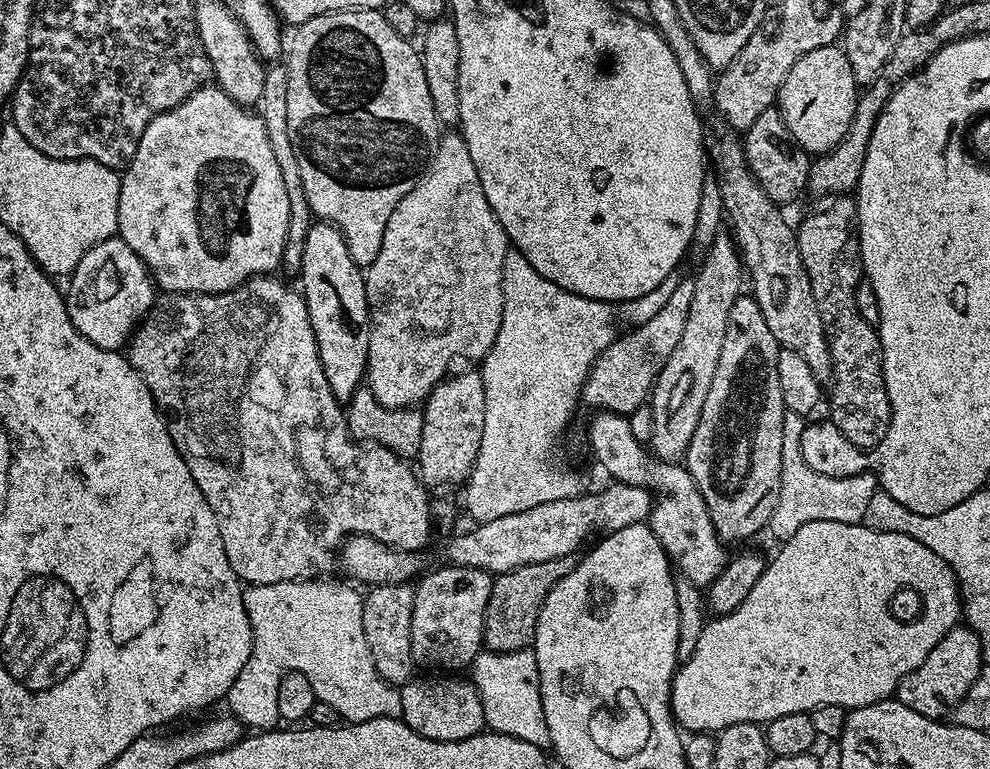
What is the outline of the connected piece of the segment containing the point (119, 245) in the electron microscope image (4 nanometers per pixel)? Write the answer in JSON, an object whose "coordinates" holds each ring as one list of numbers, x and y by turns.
{"coordinates":[[113,238,94,246,78,262,75,272,67,281,66,303,70,322,94,346,111,352,123,349,132,339,141,320,152,308,158,292,154,287,152,273,126,246,126,242]]}

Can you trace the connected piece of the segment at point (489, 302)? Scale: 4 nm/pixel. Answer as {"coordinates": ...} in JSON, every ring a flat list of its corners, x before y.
{"coordinates":[[456,130,443,133,438,146,432,152,432,161,418,178,414,190,398,202,394,214,390,214,390,222,386,222,386,234,382,234,382,250,378,250,378,258,367,265,364,272,366,286,366,302,370,310,370,350,368,351,368,371,366,387,387,408,411,408,423,405,432,393,433,388,449,375,448,363,460,360,465,356,468,360,483,361,484,355,494,346,494,338,498,338,498,330,502,326,502,266,510,245,508,235,502,230,494,210,490,210,490,202,486,202,486,194,482,194,482,182,478,182,478,170,474,170,474,158,470,158,470,150,466,146,463,135]]}

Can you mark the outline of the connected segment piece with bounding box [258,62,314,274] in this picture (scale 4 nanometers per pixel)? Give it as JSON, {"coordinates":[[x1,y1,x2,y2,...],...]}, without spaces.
{"coordinates":[[272,62,266,67,266,79,262,86,262,98,258,105,258,115,266,126,266,138,270,138,270,147,274,150,274,158,278,158,278,170,282,170,282,183,286,186,286,198,290,201,290,222,286,230,284,243,283,271,299,273,302,266,302,250,306,242,306,234,314,223,314,217,306,190,302,186,302,170,298,170,298,158,294,154,294,142,290,142,290,125,286,122,286,94,290,91,288,66,284,62]]}

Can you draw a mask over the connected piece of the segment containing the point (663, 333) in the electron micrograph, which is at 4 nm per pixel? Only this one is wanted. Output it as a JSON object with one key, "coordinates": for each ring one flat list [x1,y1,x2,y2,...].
{"coordinates":[[681,278,678,287,674,290,674,295,670,297,670,302,650,318,650,322,642,322,640,325,633,327,632,332,617,335,616,339,596,357,596,363,588,372,588,377,584,383,582,393,583,403,589,404,592,410,603,410,606,412,617,412,619,416,628,416,634,410,645,407,649,399,652,385,656,383,656,376,662,370,666,358,674,354,674,346,678,346,679,340,682,339,682,330,686,327,686,318,690,314,690,302,694,298,694,279]]}

